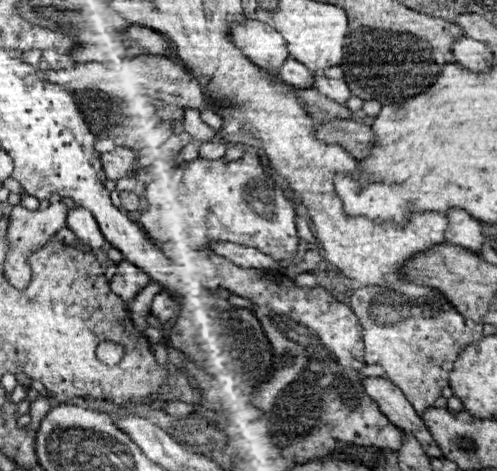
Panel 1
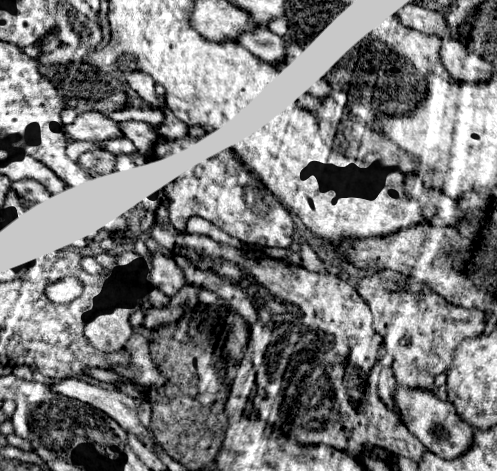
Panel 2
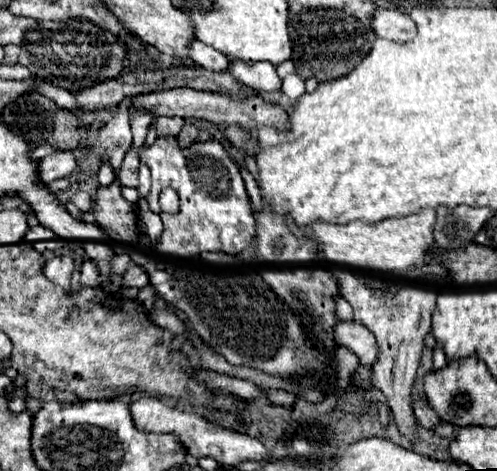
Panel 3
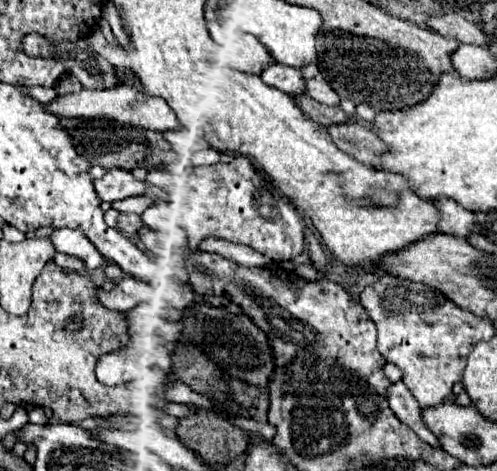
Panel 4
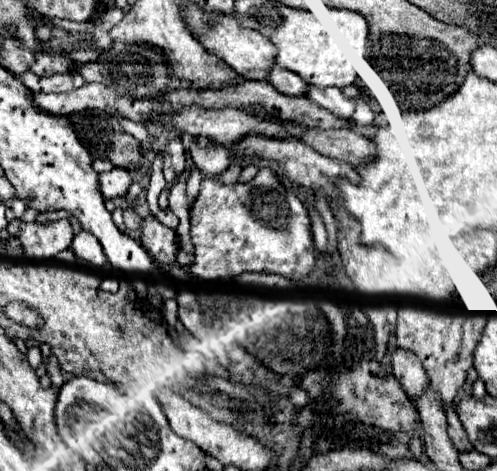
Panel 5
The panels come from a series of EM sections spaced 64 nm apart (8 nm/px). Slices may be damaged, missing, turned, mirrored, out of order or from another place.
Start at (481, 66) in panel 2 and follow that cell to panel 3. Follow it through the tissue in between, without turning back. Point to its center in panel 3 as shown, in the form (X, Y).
(386, 24)

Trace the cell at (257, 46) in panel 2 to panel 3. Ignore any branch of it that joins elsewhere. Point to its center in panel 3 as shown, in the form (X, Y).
(206, 57)

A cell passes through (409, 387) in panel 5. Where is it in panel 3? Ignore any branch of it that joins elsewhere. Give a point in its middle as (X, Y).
(363, 344)

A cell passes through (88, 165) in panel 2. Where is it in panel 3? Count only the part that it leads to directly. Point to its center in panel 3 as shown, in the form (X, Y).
(83, 200)

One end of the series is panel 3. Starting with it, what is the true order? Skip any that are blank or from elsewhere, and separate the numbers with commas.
3, 5, 1, 4, 2

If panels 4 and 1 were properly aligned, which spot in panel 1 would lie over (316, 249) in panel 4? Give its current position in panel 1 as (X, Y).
(313, 253)

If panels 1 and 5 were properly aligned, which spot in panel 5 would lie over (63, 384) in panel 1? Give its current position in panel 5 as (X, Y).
(77, 358)

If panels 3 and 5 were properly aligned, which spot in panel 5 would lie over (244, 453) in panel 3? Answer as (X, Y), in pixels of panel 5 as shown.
(268, 459)

